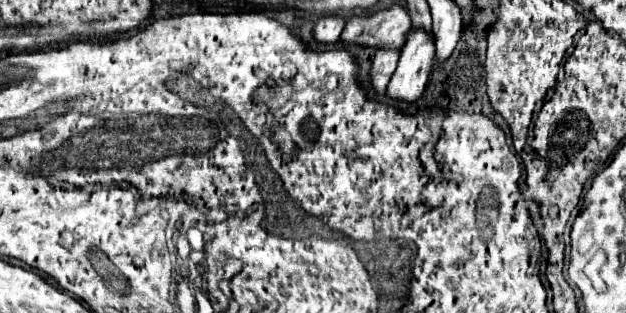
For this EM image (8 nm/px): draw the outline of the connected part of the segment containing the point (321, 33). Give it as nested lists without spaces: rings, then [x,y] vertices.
[[[321,16],[313,28],[313,34],[319,42],[325,42],[325,44],[331,44],[331,42],[337,42],[341,32],[343,32],[343,26],[345,26],[345,18],[343,16]]]

